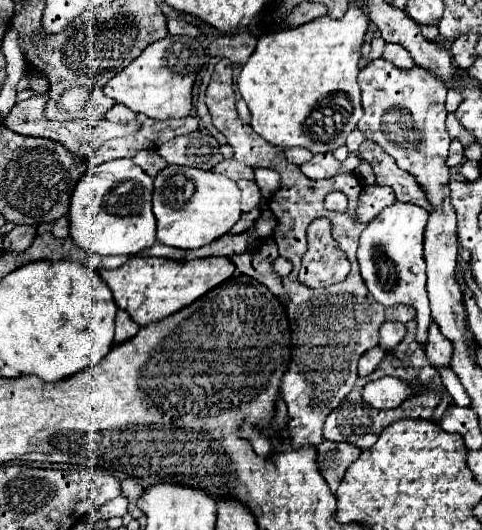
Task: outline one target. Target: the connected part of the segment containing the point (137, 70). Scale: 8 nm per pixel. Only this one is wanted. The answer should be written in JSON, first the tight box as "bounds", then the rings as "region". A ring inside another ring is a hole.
{"bounds":[105,36,205,120],"region":[[[167,36],[147,46],[139,58],[135,58],[119,76],[115,76],[105,86],[105,94],[125,104],[133,112],[141,112],[149,118],[165,120],[189,116],[193,108],[193,84],[203,60],[205,50],[197,38]]]}

